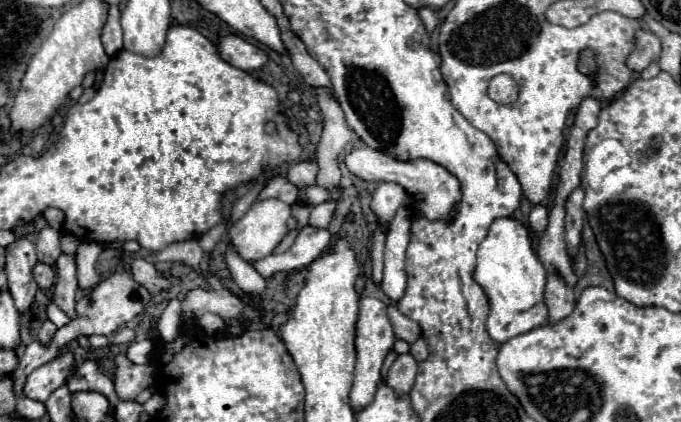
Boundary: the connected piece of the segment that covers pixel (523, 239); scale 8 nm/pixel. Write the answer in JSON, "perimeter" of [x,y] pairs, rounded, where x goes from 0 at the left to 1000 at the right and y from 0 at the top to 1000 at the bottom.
{"perimeter":[[[734,514],[720,533],[720,547],[702,585],[702,618],[696,661],[717,704],[717,761],[714,780],[728,813],[740,813],[764,789],[793,775],[805,761],[805,732],[799,723],[802,637],[793,628],[775,538],[755,514]]]}

